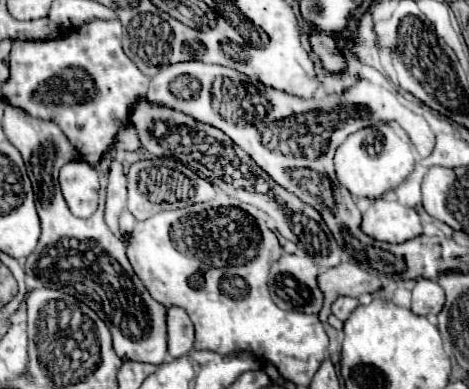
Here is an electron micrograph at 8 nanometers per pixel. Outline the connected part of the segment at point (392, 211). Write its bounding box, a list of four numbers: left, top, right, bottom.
[361,199,423,243]

